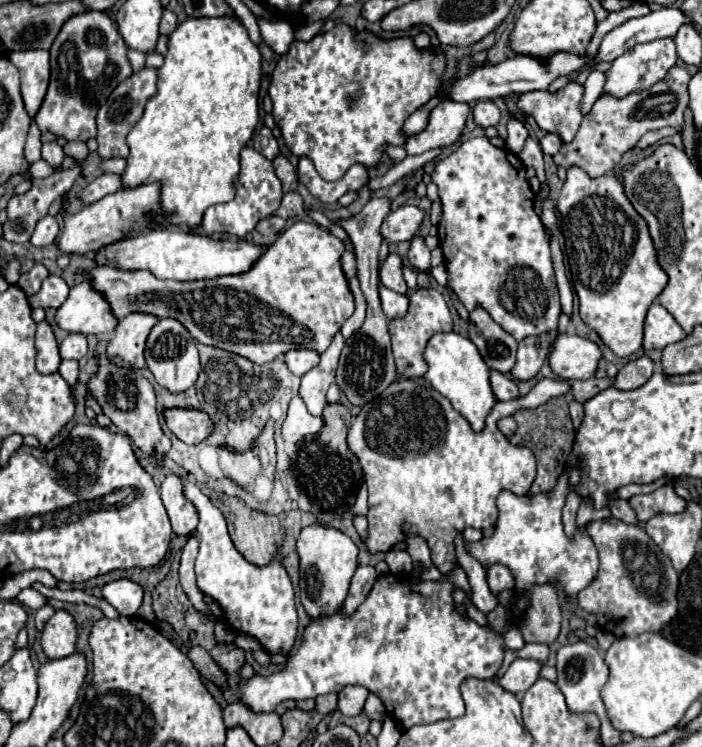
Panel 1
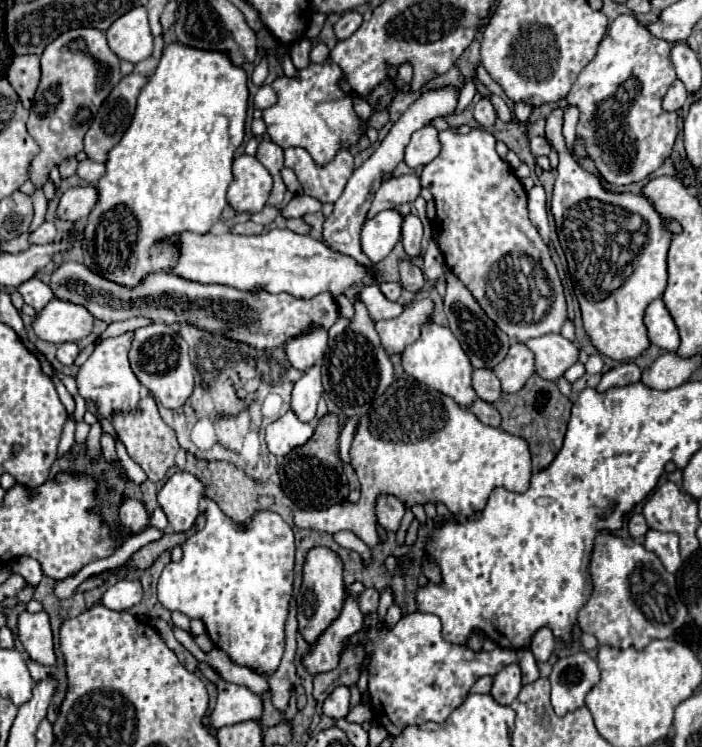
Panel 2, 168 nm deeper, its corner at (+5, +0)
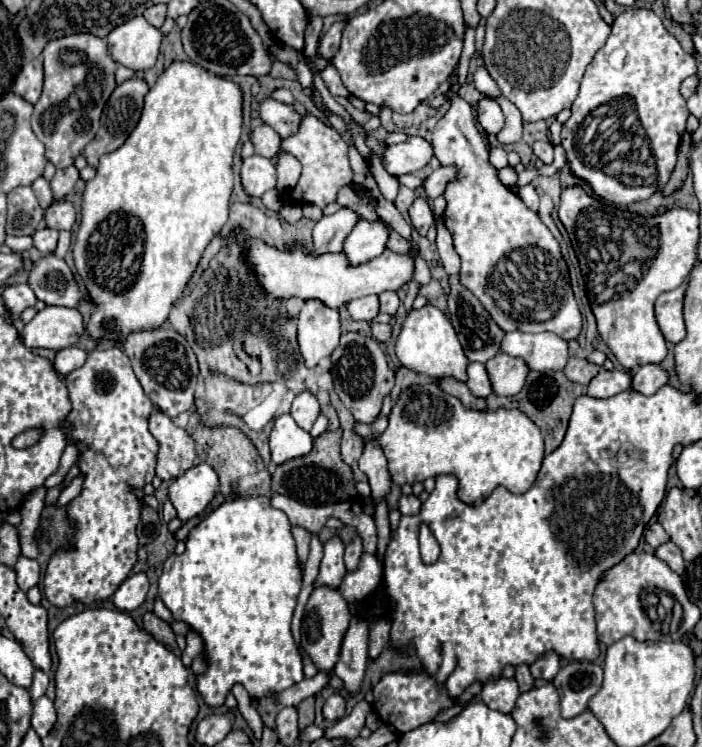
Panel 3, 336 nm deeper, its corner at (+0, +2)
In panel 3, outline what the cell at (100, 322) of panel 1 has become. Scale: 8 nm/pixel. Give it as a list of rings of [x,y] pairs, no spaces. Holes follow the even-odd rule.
[[[44,307],[24,325],[18,339],[28,349],[60,351],[72,347],[84,333],[84,321],[78,309]]]

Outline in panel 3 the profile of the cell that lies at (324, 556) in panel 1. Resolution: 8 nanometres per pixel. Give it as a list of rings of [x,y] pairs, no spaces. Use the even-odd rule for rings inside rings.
[[[318,587],[312,591],[304,617],[302,617],[302,629],[300,629],[300,643],[304,653],[312,659],[312,663],[318,667],[318,671],[332,671],[336,665],[336,659],[340,655],[340,643],[344,639],[344,631],[348,629],[348,623],[352,619],[352,613],[348,609],[348,603],[340,595],[338,589],[330,587]]]

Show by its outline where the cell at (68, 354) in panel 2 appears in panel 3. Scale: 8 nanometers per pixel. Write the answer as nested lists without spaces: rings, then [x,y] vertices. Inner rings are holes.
[[[66,347],[64,351],[56,353],[56,357],[54,357],[54,369],[66,377],[76,367],[82,367],[84,359],[86,359],[86,351],[76,349],[76,347]]]

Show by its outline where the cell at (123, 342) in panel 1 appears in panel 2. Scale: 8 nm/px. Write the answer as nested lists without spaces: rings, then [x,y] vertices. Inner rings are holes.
[[[127,331],[115,339],[105,339],[101,341],[95,351],[91,353],[91,357],[85,361],[85,365],[79,369],[75,381],[79,387],[79,393],[89,401],[95,401],[101,415],[105,419],[109,419],[115,411],[131,411],[137,401],[139,401],[139,393],[141,393],[141,383],[135,377],[135,373],[131,371],[131,365],[127,361],[127,353],[131,349],[131,337],[133,331]]]

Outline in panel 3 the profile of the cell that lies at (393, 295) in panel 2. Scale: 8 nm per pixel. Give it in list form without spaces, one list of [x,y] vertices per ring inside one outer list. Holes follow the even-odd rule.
[[[386,291],[386,293],[380,293],[378,295],[378,301],[380,301],[380,313],[386,313],[386,315],[394,315],[400,301],[398,301],[398,295],[392,293],[392,291]]]

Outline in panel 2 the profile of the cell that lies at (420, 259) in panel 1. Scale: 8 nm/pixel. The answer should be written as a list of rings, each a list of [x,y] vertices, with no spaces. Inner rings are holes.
[[[407,215],[405,223],[403,223],[401,241],[403,241],[405,253],[411,259],[421,257],[421,239],[423,239],[423,223],[421,223],[421,219],[417,215]]]

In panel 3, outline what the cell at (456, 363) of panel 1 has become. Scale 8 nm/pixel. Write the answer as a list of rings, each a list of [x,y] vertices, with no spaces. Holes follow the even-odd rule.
[[[434,305],[408,311],[396,339],[396,357],[402,363],[402,367],[408,367],[416,373],[428,377],[454,377],[458,381],[466,381],[468,359],[460,347],[458,335],[444,311],[440,311]]]

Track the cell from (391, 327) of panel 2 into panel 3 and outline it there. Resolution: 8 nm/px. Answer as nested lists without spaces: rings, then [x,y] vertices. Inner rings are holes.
[[[372,321],[372,323],[370,323],[370,331],[372,331],[372,335],[374,335],[378,341],[386,341],[386,339],[390,337],[392,327],[386,325],[386,323],[376,323],[376,321]]]

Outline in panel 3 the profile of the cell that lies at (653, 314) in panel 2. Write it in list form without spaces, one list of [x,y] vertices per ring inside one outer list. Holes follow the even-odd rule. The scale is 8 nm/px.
[[[686,283],[676,287],[674,291],[662,293],[656,299],[656,321],[666,341],[680,343],[686,337],[686,327],[682,319],[682,305],[684,305]]]

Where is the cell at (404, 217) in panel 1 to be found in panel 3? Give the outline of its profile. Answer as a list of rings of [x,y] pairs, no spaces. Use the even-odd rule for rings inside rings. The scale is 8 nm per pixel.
[[[360,219],[356,227],[350,231],[348,239],[344,239],[342,253],[348,257],[350,267],[358,267],[378,257],[386,249],[386,241],[388,241],[388,231],[382,219],[372,223]]]

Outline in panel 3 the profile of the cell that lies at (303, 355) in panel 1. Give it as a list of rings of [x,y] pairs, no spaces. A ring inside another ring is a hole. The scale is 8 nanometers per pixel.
[[[318,299],[304,303],[298,315],[298,343],[308,367],[316,367],[320,359],[332,355],[340,333],[340,315],[336,309],[324,307]]]

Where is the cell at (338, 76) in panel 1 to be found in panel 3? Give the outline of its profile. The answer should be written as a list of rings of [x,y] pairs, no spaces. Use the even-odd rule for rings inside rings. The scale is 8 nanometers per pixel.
[[[272,99],[260,103],[260,117],[282,139],[296,133],[298,121],[300,121],[300,115],[290,105],[284,105],[284,103],[278,103],[278,101],[272,101]]]

